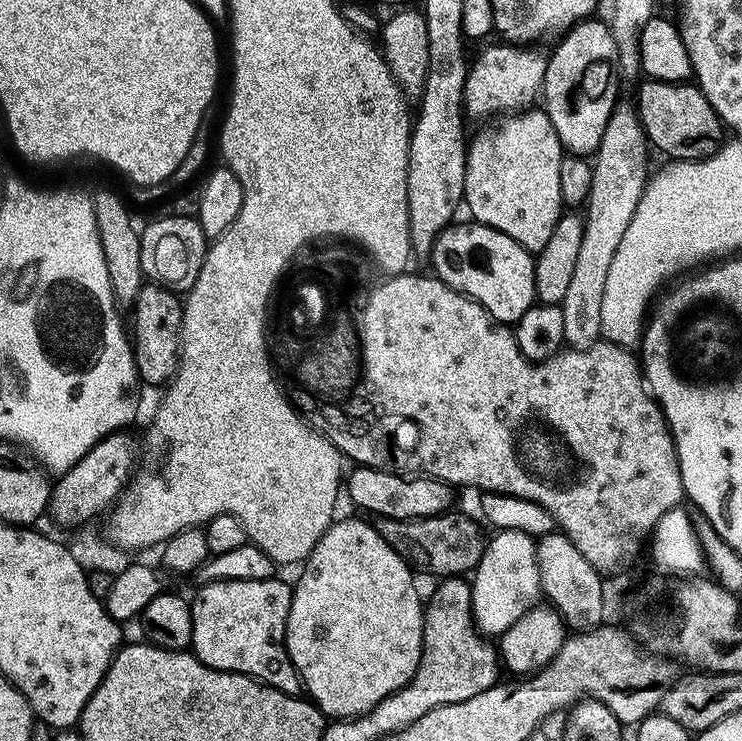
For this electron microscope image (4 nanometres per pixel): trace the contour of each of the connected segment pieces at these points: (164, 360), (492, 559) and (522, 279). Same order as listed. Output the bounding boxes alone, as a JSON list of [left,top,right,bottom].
[[130,283,184,386],[471,529,540,636],[430,223,536,326]]

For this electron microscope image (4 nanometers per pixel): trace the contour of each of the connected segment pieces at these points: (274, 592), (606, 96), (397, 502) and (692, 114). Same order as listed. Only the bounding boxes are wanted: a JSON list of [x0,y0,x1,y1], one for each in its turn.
[[190,578,302,692],[542,19,618,158],[346,466,453,520],[638,79,726,160]]

